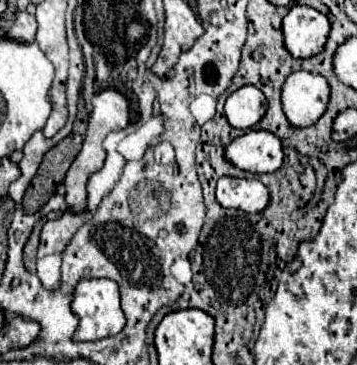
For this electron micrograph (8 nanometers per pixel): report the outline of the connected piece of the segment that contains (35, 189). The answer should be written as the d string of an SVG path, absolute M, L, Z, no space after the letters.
M80 100L78 104L78 118L74 122L72 132L54 148L50 148L44 154L44 160L36 172L36 176L30 182L30 188L24 196L24 210L34 214L36 210L40 210L40 206L44 206L48 202L48 198L54 194L56 186L66 178L66 172L70 168L70 164L74 162L74 158L78 156L82 142L84 142L84 134L88 130L88 112L84 108L84 100Z

